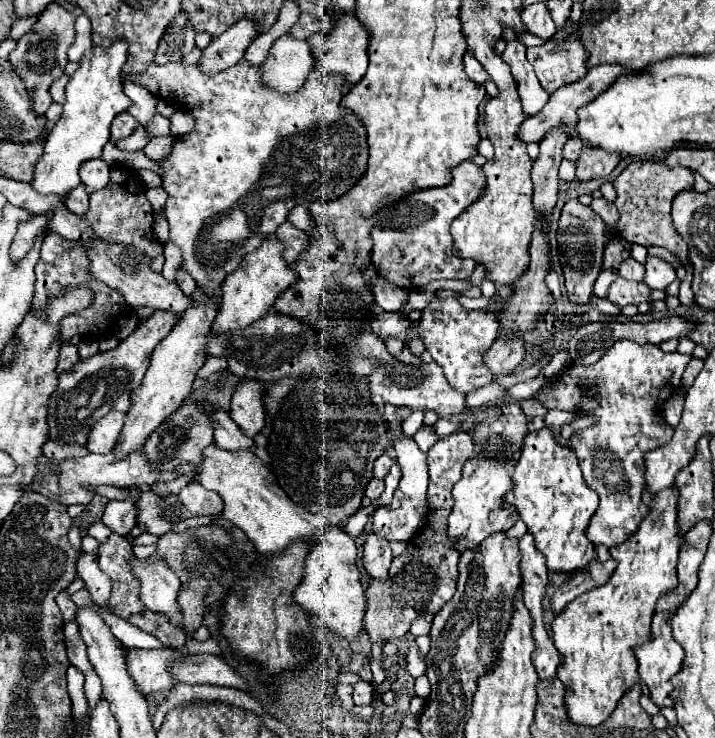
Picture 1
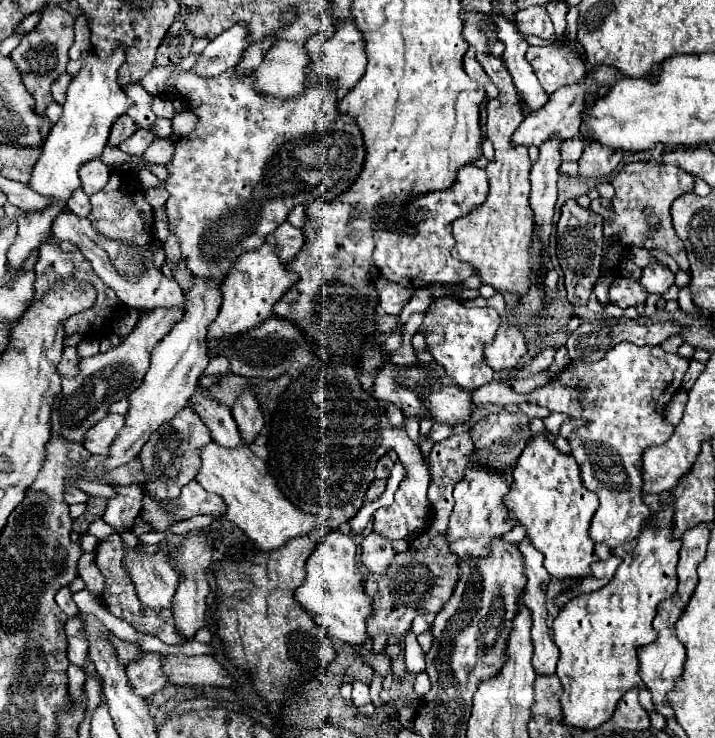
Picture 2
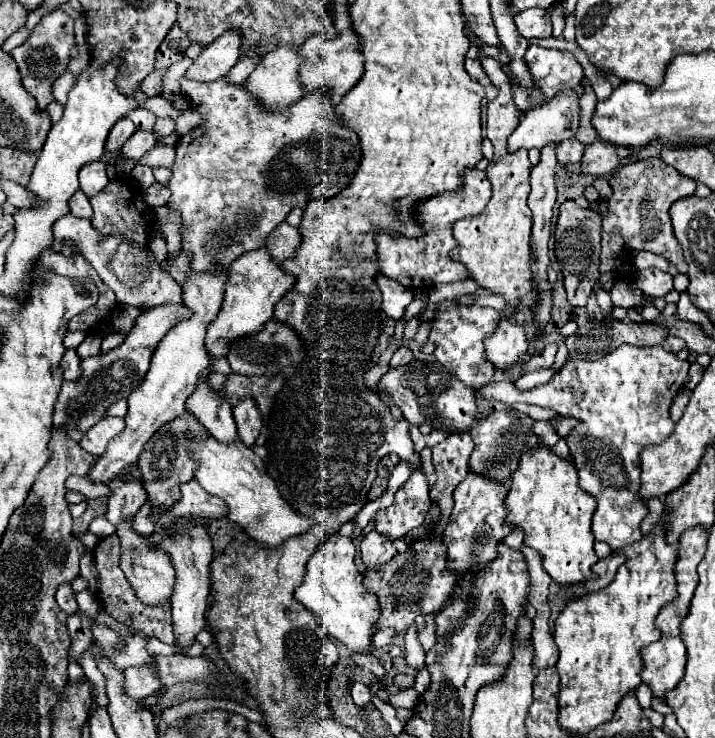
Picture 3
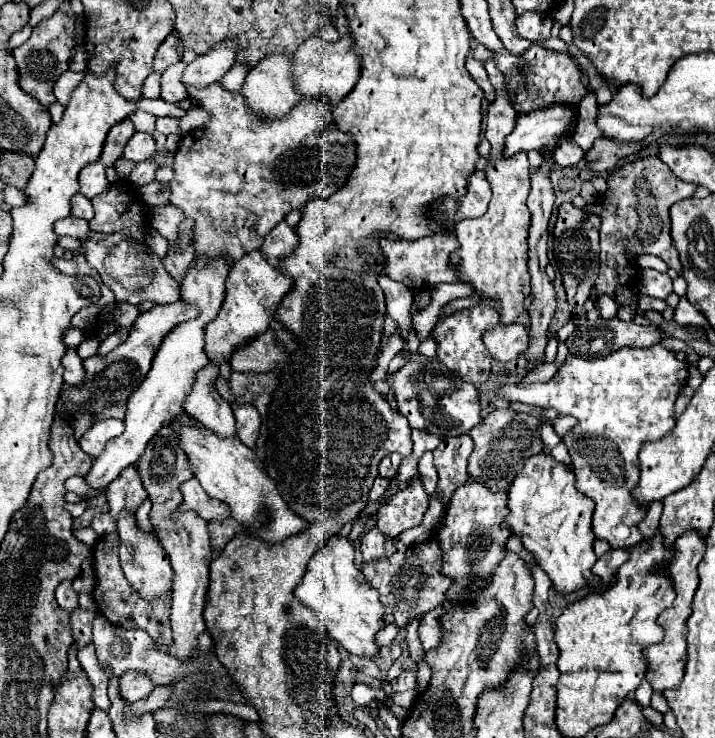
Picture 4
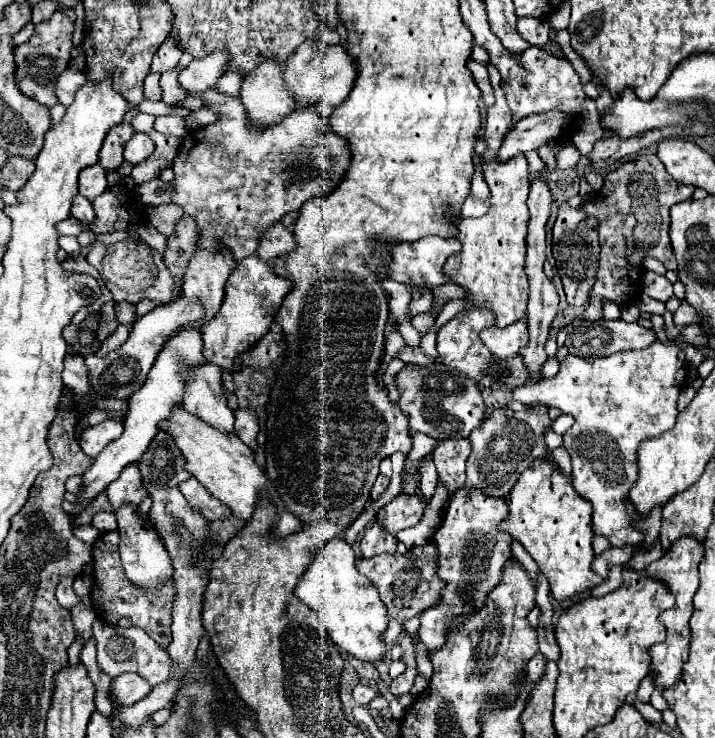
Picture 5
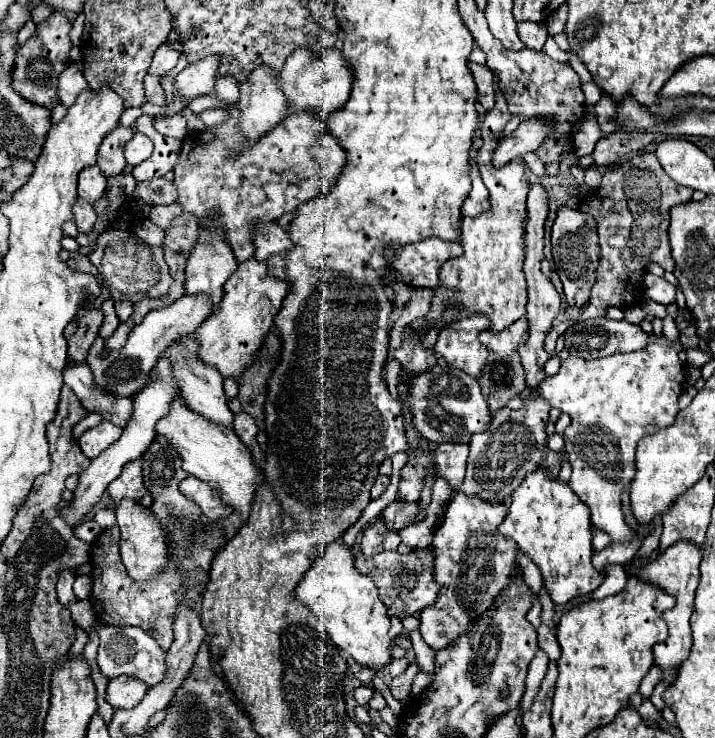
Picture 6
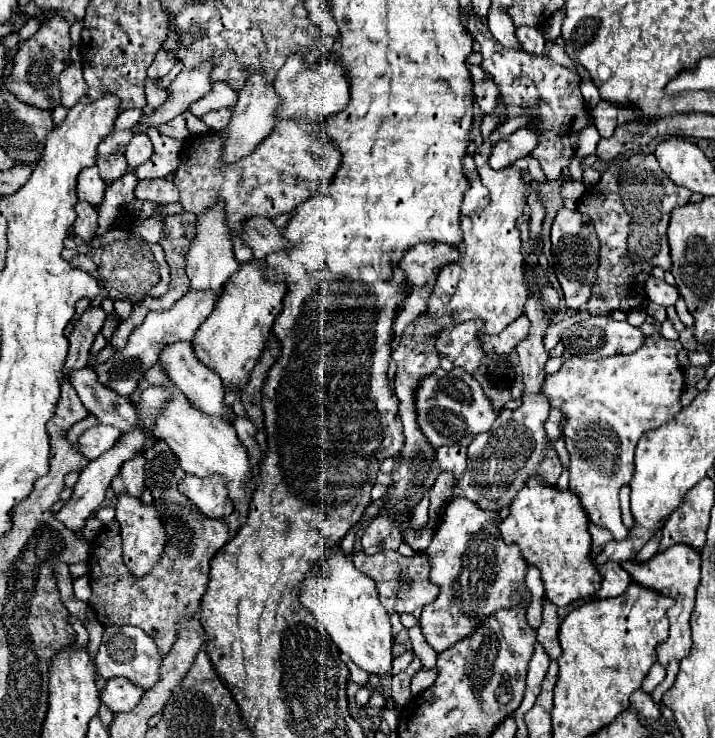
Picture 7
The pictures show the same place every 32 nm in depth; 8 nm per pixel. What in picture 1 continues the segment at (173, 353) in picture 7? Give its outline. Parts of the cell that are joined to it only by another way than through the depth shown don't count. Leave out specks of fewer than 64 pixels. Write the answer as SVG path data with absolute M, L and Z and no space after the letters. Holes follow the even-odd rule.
M216 408L214 416L214 444L222 450L228 452L238 452L238 450L254 450L256 442L248 436L244 436L244 432L240 432L240 428L236 426L236 422L220 408Z

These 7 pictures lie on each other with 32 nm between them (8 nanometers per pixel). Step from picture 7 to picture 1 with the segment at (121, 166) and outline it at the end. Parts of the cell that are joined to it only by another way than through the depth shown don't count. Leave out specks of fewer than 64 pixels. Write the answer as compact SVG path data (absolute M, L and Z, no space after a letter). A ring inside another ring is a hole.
M120 112L114 118L114 122L112 122L112 136L110 136L110 140L116 142L118 138L124 138L124 136L132 134L136 128L138 128L138 120L132 114L128 114L128 112Z

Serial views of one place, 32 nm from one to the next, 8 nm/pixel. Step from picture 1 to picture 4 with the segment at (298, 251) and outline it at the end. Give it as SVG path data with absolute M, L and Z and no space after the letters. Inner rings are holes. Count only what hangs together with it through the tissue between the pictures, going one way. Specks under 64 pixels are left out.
M280 222L276 228L272 228L272 232L264 238L262 244L262 252L268 256L268 260L272 264L278 264L278 260L290 256L296 246L300 244L298 234L294 228L290 228L286 222Z

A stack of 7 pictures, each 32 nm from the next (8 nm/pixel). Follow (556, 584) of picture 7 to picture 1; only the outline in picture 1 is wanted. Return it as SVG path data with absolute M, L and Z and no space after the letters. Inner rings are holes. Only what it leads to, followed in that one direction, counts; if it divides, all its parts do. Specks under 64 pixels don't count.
M548 426L538 432L528 432L512 480L514 490L508 492L506 502L518 508L520 518L534 536L536 548L546 556L548 570L572 574L574 570L586 568L596 558L594 544L586 538L586 526L598 508L598 496L584 484L572 446L562 446Z

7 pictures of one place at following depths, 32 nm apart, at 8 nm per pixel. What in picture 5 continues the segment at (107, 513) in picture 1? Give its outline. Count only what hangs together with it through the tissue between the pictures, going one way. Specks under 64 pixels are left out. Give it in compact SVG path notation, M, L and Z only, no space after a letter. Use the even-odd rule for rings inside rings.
M136 464L126 466L122 470L122 474L112 484L108 484L106 494L108 494L108 500L112 504L112 512L118 512L124 504L130 504L136 508L148 494L146 488L142 486L138 466Z

